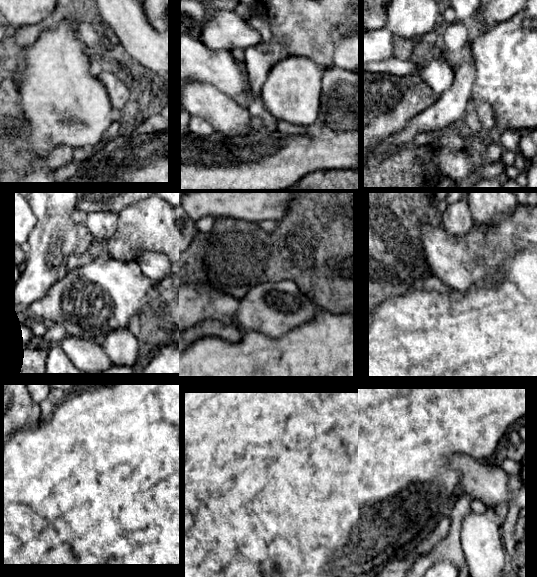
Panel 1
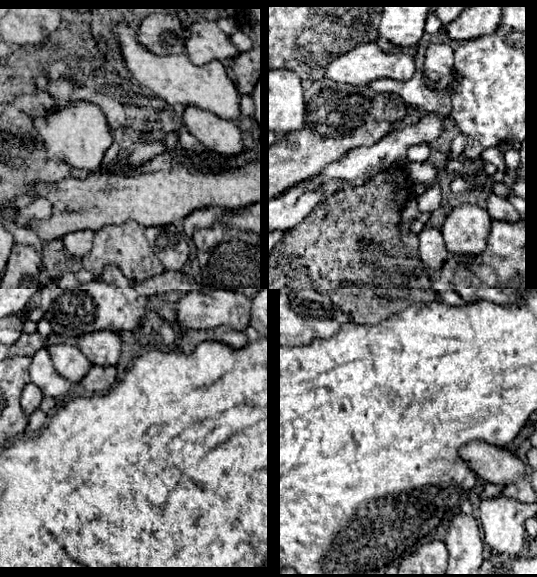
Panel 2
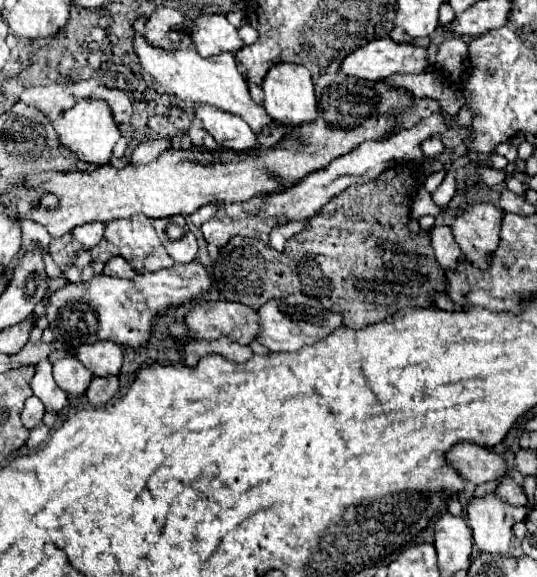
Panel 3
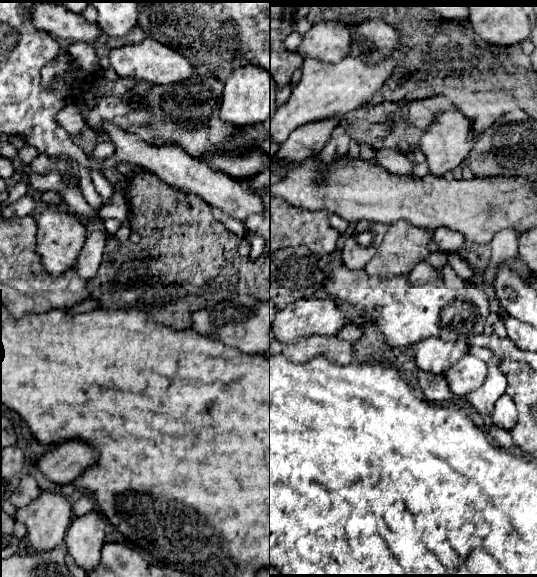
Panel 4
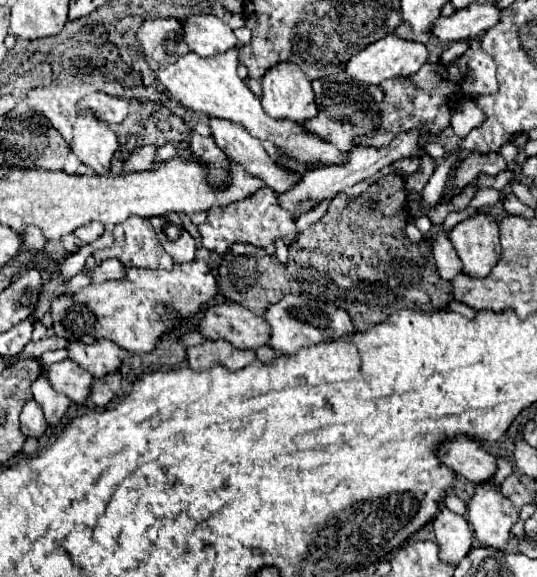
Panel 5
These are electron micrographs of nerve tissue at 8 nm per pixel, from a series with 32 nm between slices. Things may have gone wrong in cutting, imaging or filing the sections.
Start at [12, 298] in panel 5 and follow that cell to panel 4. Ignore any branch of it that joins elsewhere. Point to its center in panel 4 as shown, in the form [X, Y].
[521, 302]

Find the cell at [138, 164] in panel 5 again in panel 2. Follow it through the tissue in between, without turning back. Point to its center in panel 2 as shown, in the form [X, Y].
[141, 156]

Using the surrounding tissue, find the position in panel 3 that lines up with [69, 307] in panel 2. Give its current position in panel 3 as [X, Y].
[71, 318]

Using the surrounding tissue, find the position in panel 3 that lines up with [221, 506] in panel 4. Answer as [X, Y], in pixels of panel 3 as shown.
[317, 506]

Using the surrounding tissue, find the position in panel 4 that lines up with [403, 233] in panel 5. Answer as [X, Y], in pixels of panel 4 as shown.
[133, 235]

